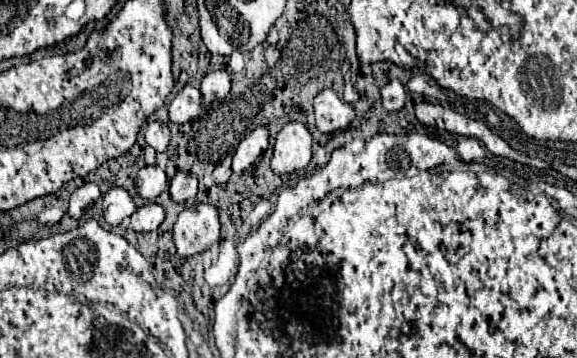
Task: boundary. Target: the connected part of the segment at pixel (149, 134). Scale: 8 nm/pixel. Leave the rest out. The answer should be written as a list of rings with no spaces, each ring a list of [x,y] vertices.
[[[149,121],[147,129],[145,129],[145,141],[147,145],[151,145],[155,151],[165,151],[169,145],[169,125],[161,123],[161,121]]]

